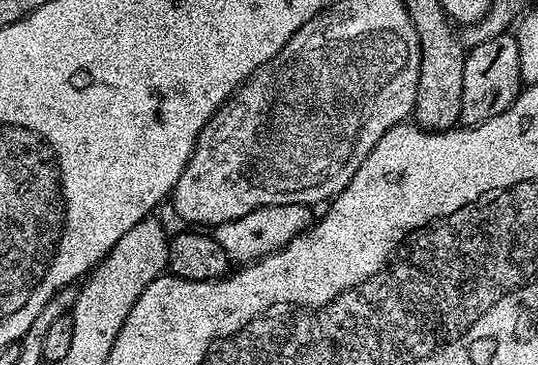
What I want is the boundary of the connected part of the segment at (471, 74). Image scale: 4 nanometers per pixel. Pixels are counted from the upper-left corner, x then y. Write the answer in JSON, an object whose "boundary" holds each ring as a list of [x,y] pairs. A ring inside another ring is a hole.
{"boundary":[[[511,32],[499,33],[496,37],[471,46],[467,50],[462,71],[461,122],[471,127],[502,115],[502,111],[506,111],[514,103],[521,88],[518,43]]]}

